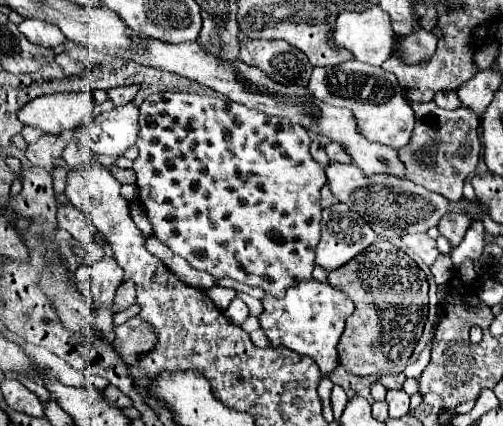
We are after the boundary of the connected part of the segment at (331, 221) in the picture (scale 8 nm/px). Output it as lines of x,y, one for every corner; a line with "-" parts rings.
338,202
338,204
322,210
322,238
316,248
316,264
328,272
336,270
342,264
346,264
348,260
352,260
366,246
370,246
374,240
376,240
376,234
368,226
368,222
360,214
354,214
348,206
342,206

